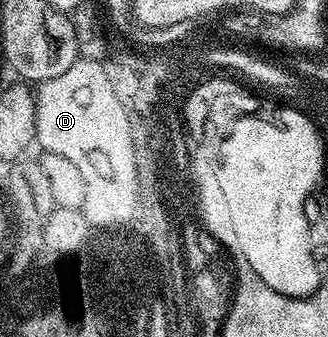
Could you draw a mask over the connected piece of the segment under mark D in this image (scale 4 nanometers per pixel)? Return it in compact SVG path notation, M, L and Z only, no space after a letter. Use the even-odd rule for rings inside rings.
M78 58L70 70L58 78L39 81L37 102L37 145L41 149L60 154L78 166L86 182L86 200L82 209L86 219L97 224L108 220L124 220L132 212L132 192L136 192L132 145L128 132L126 110L115 97L104 72L95 58ZM104 158L116 158L104 168Z

